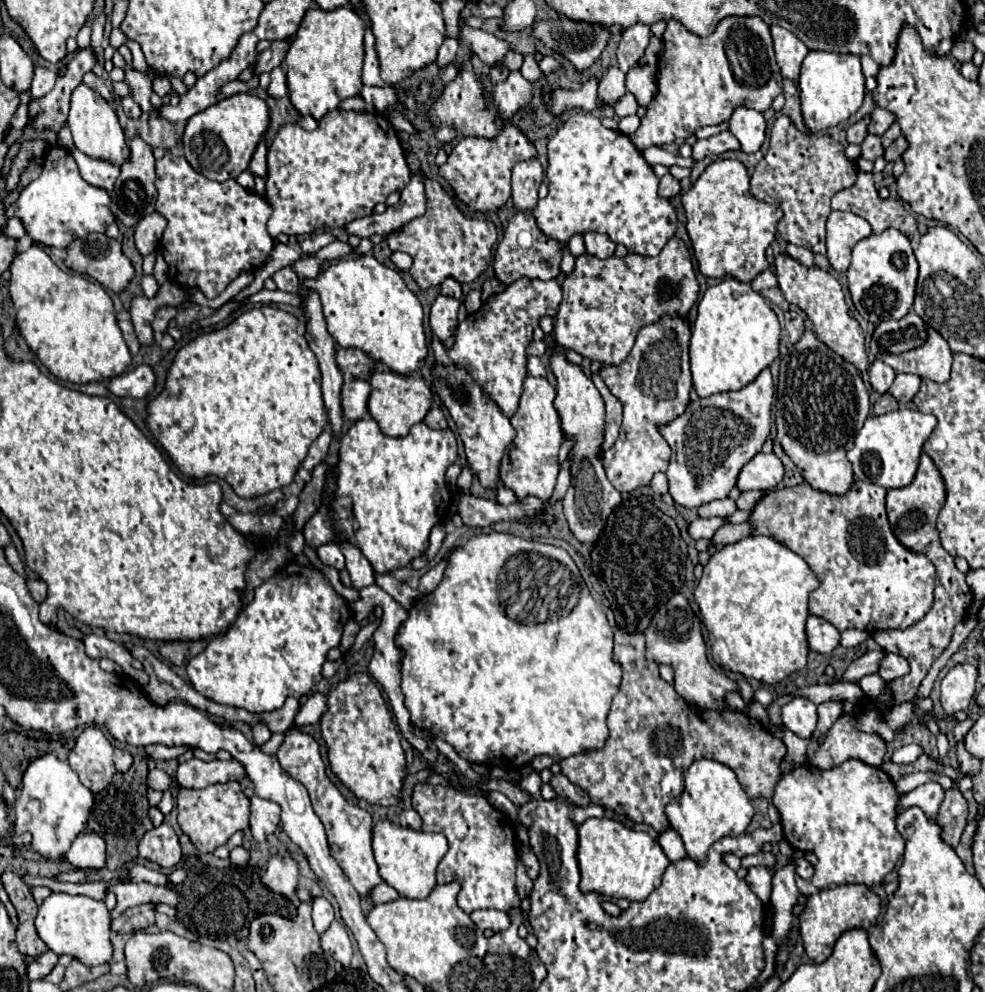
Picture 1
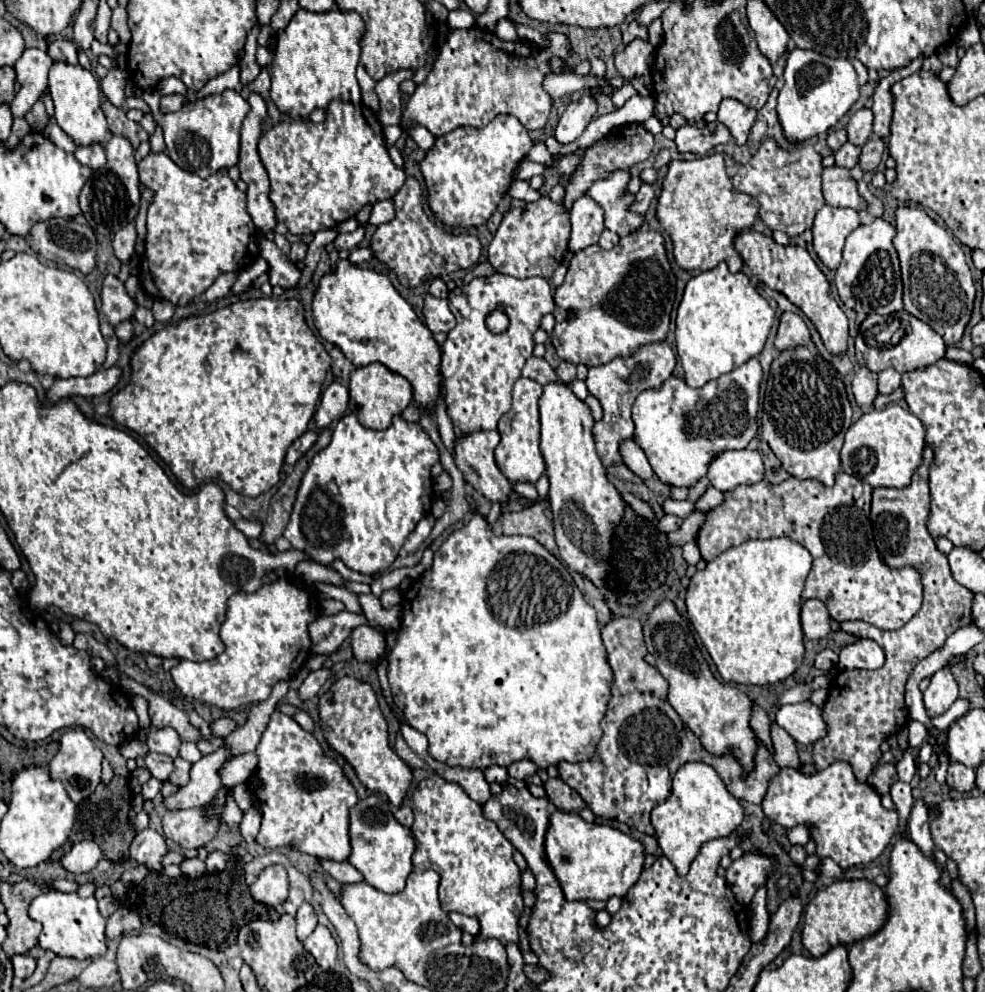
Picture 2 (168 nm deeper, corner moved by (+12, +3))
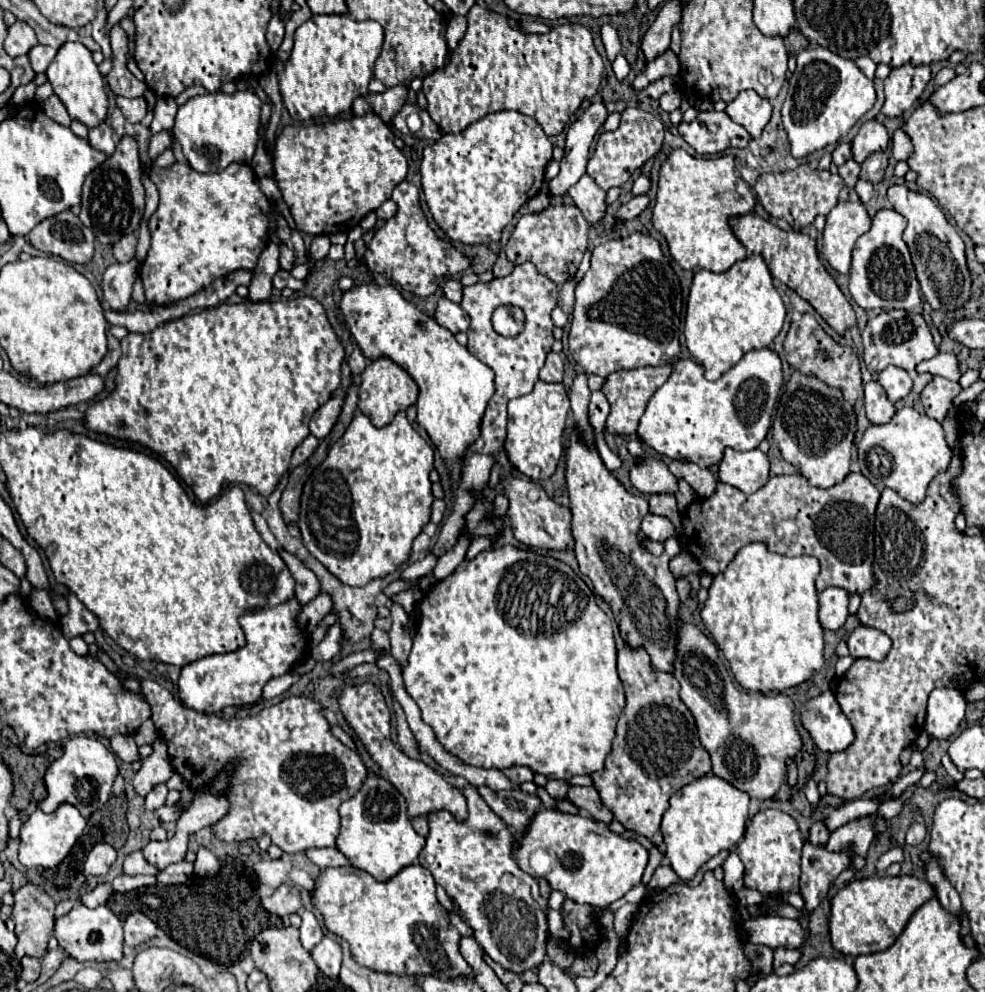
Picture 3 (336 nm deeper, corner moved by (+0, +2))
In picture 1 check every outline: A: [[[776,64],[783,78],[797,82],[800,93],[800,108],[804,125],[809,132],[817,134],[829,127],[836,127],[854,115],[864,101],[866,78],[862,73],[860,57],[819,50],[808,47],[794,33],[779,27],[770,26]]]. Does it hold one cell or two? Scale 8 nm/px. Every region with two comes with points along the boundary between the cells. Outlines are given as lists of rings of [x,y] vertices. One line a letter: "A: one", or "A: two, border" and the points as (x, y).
A: two, border (808, 50), (801, 60), (797, 81)

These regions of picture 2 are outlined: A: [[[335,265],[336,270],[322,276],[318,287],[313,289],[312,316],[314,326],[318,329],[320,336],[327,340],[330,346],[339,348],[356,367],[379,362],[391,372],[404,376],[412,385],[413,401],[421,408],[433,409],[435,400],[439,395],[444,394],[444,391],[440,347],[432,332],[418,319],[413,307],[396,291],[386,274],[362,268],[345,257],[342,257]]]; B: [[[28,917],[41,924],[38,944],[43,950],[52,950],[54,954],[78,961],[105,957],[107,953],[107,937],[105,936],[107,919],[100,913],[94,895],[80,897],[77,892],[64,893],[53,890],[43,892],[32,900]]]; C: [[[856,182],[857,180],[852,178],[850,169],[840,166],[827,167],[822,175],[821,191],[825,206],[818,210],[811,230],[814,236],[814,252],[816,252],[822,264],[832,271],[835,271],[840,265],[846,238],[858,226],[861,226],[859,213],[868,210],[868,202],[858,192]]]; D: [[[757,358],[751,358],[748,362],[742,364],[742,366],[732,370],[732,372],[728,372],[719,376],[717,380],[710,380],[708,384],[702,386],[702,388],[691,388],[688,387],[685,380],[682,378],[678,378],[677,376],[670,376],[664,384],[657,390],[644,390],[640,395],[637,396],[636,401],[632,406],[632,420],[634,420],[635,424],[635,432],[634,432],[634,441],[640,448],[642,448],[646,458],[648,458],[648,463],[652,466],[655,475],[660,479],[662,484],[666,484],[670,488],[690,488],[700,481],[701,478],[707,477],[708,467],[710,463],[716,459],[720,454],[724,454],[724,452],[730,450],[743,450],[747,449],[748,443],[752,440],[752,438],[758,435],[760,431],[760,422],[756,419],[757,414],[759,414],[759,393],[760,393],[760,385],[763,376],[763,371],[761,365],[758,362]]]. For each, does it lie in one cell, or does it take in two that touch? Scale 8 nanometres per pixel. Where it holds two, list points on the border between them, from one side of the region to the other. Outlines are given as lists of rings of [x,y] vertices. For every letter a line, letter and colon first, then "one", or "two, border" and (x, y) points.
A: one
B: one
C: two, border (825, 205), (851, 207), (859, 212)
D: one

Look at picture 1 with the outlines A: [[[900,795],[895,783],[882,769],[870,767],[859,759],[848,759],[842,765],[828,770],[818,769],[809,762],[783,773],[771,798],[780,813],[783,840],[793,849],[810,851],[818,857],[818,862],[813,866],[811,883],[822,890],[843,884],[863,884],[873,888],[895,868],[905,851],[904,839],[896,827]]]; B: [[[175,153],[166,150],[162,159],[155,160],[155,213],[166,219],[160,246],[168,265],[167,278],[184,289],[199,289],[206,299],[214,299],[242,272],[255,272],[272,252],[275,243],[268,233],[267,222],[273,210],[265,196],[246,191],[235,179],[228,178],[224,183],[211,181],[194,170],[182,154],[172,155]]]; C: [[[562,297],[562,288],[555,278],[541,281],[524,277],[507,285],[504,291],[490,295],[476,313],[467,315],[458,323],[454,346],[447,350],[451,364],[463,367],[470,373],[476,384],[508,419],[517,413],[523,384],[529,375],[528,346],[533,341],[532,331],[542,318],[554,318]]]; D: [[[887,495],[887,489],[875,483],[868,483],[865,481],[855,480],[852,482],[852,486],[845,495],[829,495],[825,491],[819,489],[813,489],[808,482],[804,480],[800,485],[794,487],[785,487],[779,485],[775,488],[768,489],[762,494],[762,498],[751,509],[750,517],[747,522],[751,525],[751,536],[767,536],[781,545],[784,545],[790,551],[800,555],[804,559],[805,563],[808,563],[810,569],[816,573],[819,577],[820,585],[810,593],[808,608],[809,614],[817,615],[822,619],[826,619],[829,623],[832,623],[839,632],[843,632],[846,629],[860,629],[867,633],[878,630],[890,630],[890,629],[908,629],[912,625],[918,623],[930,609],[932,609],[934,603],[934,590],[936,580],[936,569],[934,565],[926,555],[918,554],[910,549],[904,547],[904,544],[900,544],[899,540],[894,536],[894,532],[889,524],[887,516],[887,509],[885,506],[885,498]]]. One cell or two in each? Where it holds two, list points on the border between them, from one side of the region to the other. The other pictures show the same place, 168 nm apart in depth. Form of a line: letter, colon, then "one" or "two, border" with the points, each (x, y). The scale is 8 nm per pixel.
A: one
B: one
C: one
D: one

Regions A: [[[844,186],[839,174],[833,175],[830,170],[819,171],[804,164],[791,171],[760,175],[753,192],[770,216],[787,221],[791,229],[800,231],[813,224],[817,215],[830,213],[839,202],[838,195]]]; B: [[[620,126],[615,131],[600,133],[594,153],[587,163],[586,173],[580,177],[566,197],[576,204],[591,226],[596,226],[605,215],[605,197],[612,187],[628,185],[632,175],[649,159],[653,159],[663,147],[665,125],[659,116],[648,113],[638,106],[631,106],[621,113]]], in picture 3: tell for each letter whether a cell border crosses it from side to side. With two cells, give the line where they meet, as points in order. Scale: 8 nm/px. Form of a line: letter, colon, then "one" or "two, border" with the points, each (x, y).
A: one
B: two, border (586, 172), (596, 182), (606, 192)

